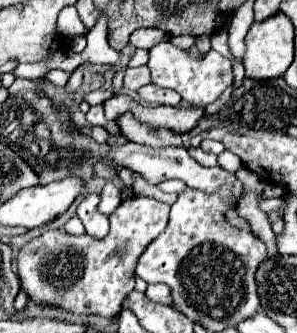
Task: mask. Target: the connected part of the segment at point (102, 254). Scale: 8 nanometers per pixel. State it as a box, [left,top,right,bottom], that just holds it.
[17,195,167,317]

